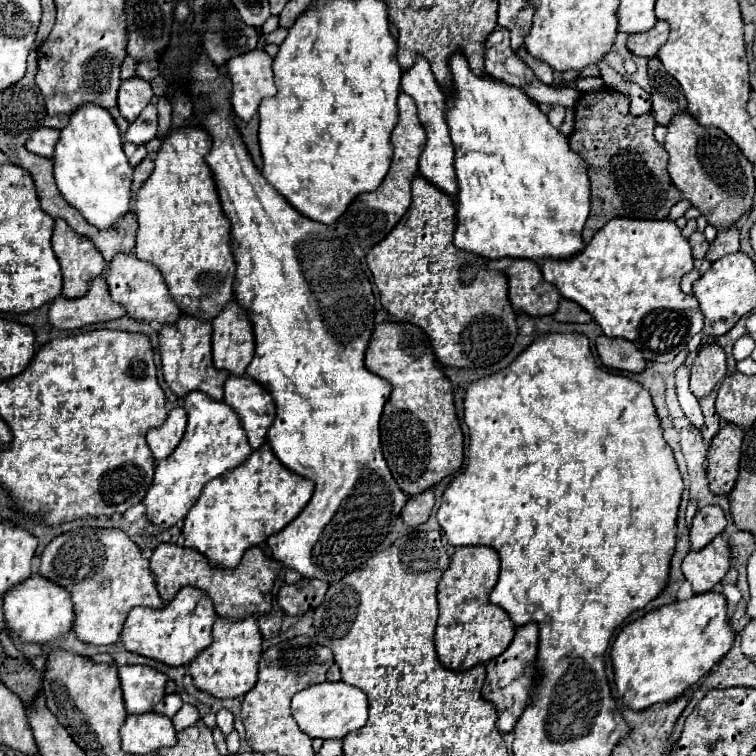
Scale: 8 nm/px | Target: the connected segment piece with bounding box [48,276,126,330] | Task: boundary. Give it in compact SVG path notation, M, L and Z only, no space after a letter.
M98 276L88 294L82 298L68 300L64 296L58 296L48 312L50 324L58 330L72 330L72 328L82 328L90 326L96 322L104 320L114 320L126 316L126 310L120 308L120 304L112 302L108 284L102 276Z

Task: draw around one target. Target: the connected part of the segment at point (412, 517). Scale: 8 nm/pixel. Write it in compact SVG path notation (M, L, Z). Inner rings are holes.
M426 490L418 496L412 496L408 500L408 504L404 506L404 512L402 512L402 520L406 526L410 528L416 528L420 524L424 524L428 520L428 516L432 514L432 508L436 504L436 496L432 490Z

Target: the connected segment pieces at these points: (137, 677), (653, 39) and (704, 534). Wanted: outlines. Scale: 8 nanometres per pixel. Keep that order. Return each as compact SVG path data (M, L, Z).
M120 666L118 668L124 704L132 714L148 712L164 696L166 676L150 666Z
M658 22L654 24L654 28L650 28L648 32L642 34L630 34L626 48L634 54L634 56L642 56L642 58L654 58L656 52L660 50L660 46L664 46L668 40L668 22Z
M704 506L696 512L694 522L690 526L690 542L694 550L704 548L708 542L712 542L718 534L722 534L726 528L726 518L720 506Z

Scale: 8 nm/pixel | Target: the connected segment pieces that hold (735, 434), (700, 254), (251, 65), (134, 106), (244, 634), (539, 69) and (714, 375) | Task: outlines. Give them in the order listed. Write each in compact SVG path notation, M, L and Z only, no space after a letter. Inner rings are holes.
M724 424L718 434L712 438L708 446L706 460L708 460L708 482L714 494L730 494L736 476L738 476L738 462L742 452L742 430L736 424Z
M694 232L694 234L688 238L688 242L690 242L690 246L692 246L692 256L694 256L694 258L704 258L704 254L706 254L706 250L708 250L708 242L706 242L704 234L702 234L702 232Z
M252 50L232 58L226 72L232 80L232 108L238 118L248 122L262 98L276 94L272 58L264 50Z
M138 76L128 78L122 82L118 92L118 108L128 122L134 122L140 116L140 112L150 104L152 96L154 94L152 94L150 82Z
M254 616L234 622L228 618L216 618L212 630L212 646L196 656L190 664L190 676L194 686L214 698L240 698L248 694L258 678L258 660L262 654L262 634Z
M520 46L520 48L516 50L516 54L536 72L536 78L538 78L538 80L542 80L544 84L552 84L552 82L554 82L554 70L552 70L544 60L538 60L538 58L530 56L530 52L528 52L524 46Z
M704 346L692 364L690 392L694 396L708 396L714 386L726 376L726 356L720 346Z

